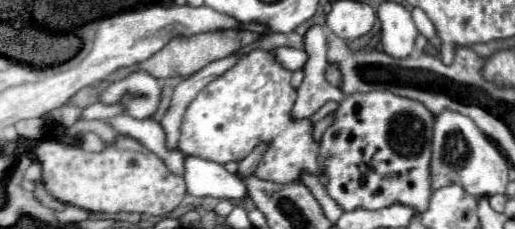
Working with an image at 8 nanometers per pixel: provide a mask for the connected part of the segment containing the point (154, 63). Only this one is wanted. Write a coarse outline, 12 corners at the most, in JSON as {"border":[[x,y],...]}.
{"border":[[220,29],[174,37],[138,69],[186,77],[262,35]]}

